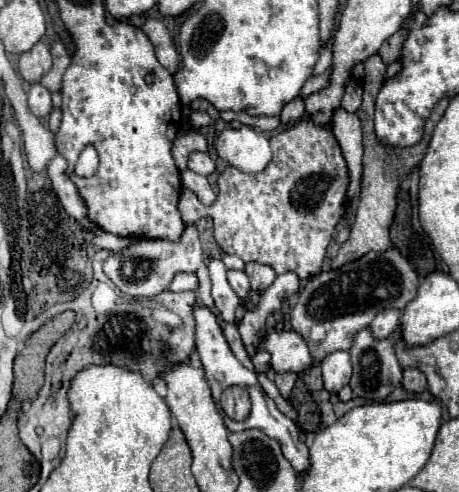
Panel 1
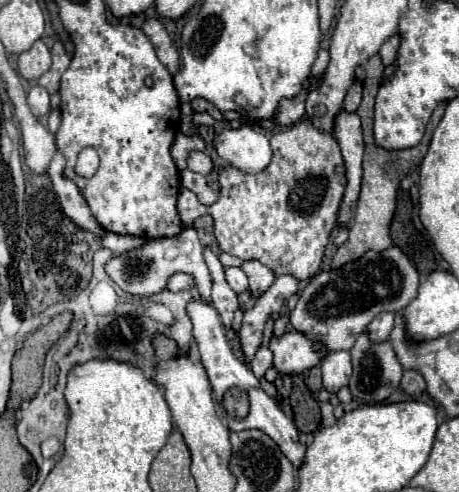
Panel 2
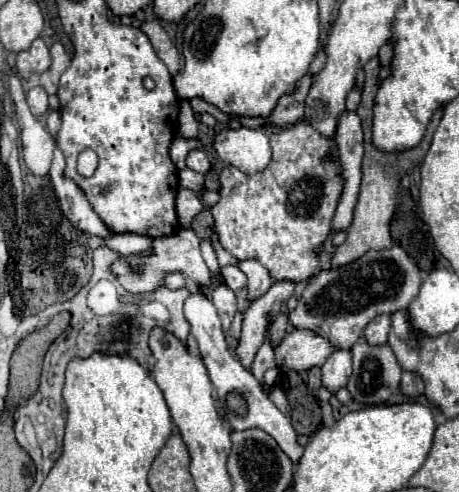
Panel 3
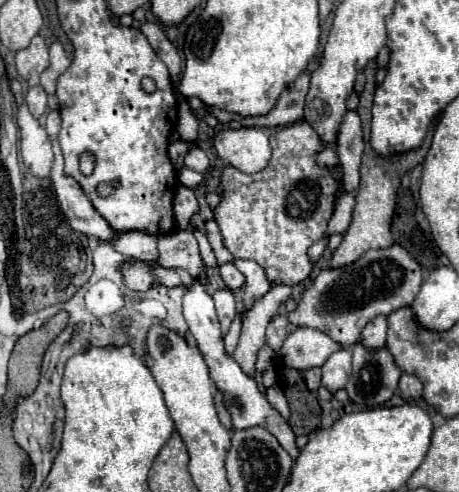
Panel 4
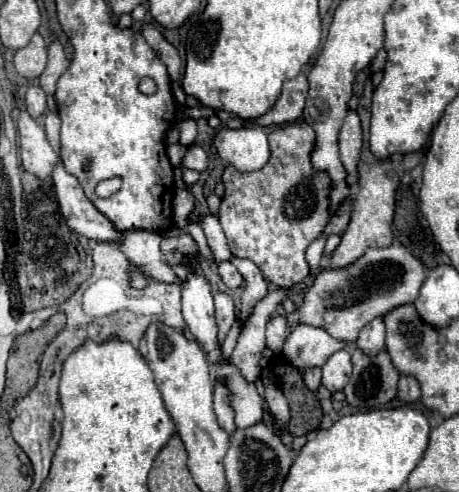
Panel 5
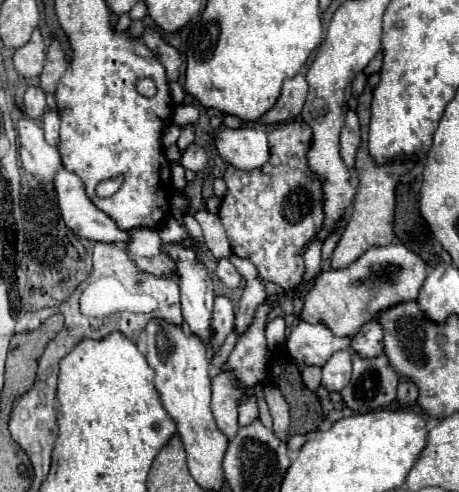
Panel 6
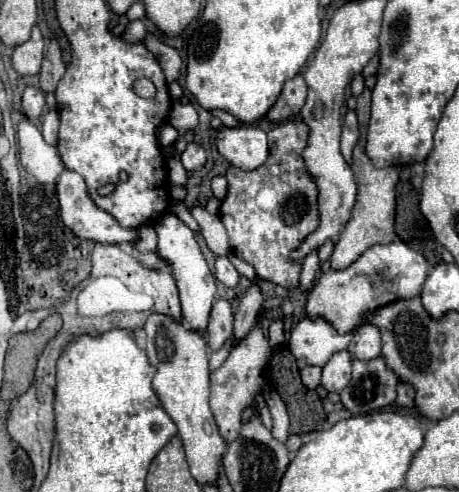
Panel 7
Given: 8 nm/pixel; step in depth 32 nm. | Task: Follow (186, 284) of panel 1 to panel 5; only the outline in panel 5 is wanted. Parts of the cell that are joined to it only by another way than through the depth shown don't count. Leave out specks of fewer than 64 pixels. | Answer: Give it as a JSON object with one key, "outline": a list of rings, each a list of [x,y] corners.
{"outline":[[[128,230],[118,242],[120,250],[140,266],[154,280],[164,280],[166,284],[176,284],[178,276],[172,266],[168,266],[160,254],[160,236],[148,230]]]}

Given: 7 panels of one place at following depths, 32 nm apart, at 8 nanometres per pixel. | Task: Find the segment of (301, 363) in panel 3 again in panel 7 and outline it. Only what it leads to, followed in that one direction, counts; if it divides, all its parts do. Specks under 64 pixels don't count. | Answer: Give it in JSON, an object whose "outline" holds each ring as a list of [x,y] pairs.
{"outline":[[[302,318],[290,332],[288,348],[296,360],[306,360],[308,366],[324,366],[334,352],[348,348],[350,338],[352,334],[338,336],[322,318],[316,322]]]}

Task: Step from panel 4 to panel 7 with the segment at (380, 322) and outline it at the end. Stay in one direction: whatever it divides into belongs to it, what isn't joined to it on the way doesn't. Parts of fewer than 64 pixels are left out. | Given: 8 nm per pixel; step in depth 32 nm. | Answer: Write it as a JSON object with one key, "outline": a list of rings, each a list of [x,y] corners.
{"outline":[[[374,324],[360,326],[348,346],[348,352],[358,360],[378,358],[380,350],[382,350],[382,334],[380,328],[376,328]]]}

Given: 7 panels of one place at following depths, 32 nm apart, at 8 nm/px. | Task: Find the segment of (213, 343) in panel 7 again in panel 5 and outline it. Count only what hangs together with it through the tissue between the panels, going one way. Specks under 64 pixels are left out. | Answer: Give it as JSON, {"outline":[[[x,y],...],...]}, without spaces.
{"outline":[[[216,292],[214,294],[214,304],[216,304],[216,322],[218,322],[218,340],[222,342],[232,326],[232,322],[236,320],[236,312],[234,312],[234,300],[230,294],[226,292]]]}

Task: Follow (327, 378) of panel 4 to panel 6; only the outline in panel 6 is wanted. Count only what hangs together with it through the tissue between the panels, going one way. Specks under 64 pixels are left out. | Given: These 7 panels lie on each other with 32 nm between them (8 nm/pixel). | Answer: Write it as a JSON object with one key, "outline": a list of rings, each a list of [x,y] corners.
{"outline":[[[340,350],[330,356],[330,360],[322,366],[322,386],[328,392],[340,392],[352,374],[352,362],[350,362],[350,352]]]}

